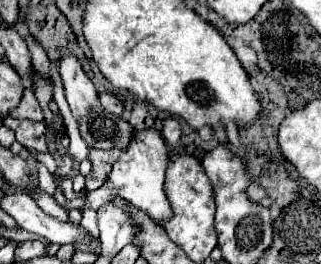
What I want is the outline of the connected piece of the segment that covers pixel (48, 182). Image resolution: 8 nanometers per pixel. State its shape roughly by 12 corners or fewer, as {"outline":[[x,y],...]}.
{"outline":[[36,164],[40,188],[54,196],[56,182],[54,174],[44,164]]}

